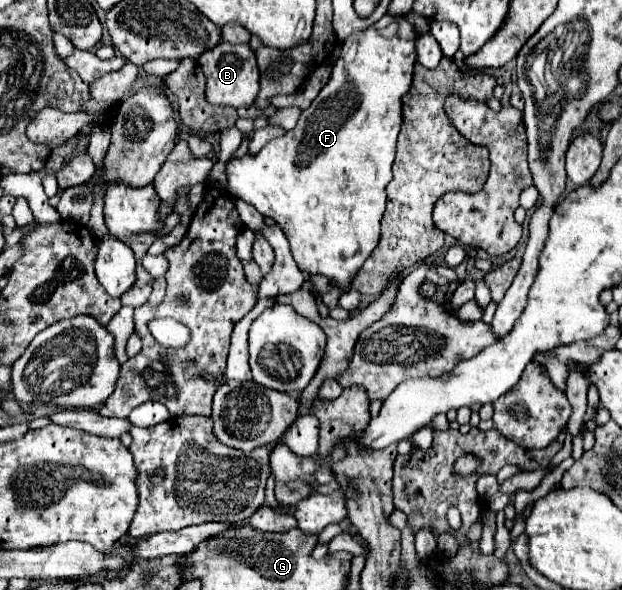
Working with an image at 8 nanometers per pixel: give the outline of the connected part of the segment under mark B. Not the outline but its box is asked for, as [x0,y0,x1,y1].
[198,43,258,109]

